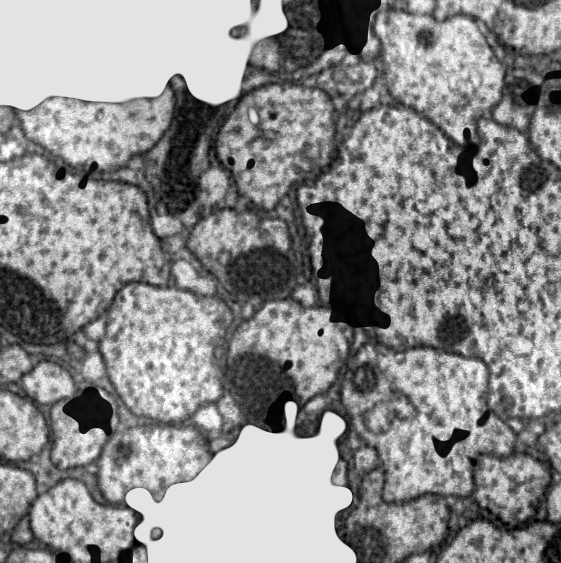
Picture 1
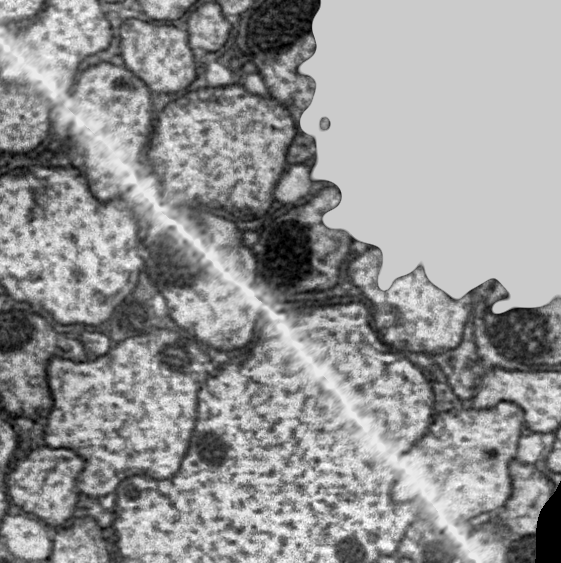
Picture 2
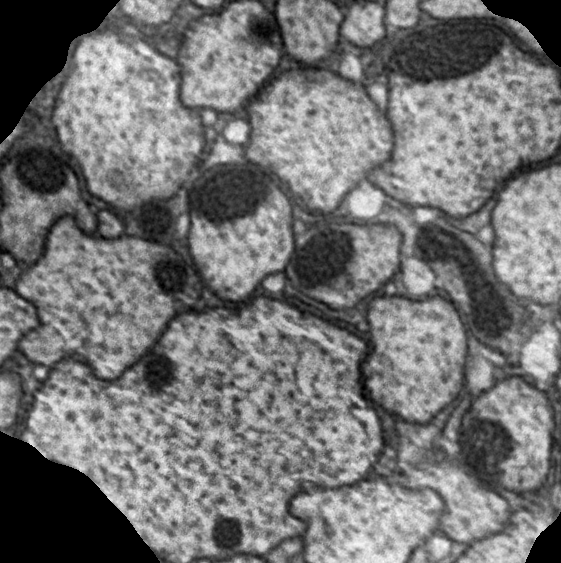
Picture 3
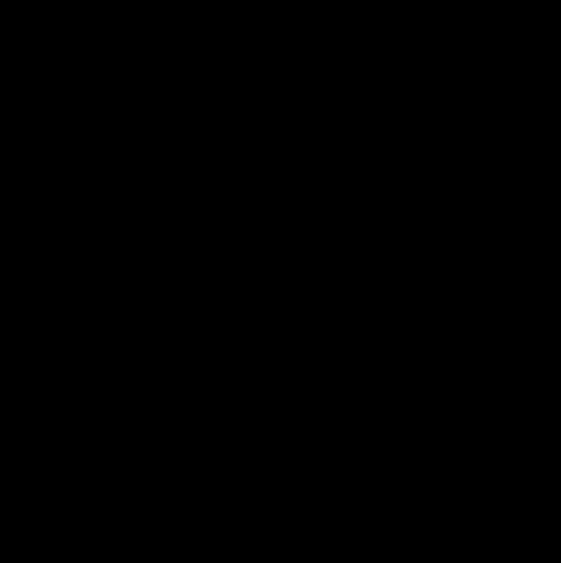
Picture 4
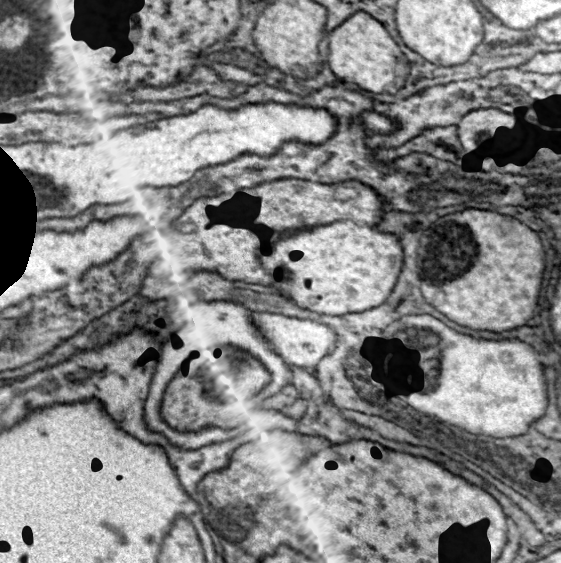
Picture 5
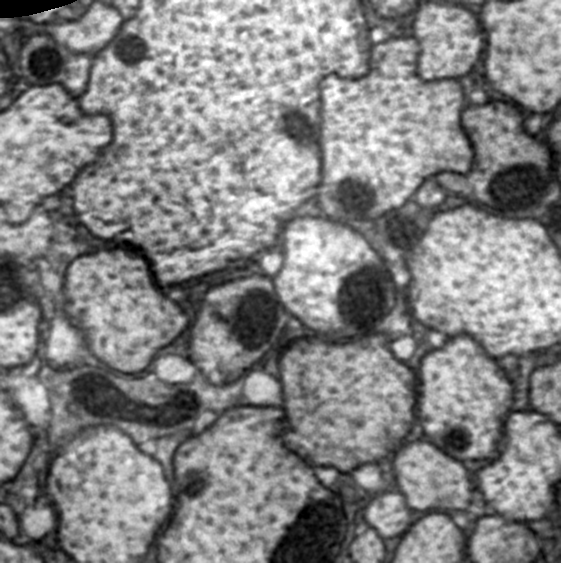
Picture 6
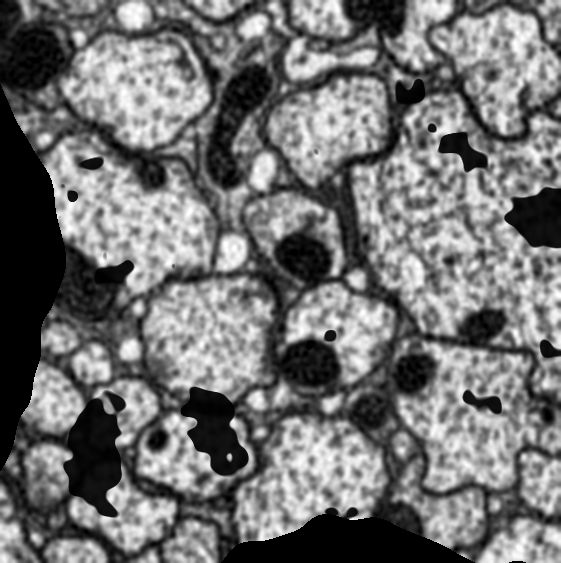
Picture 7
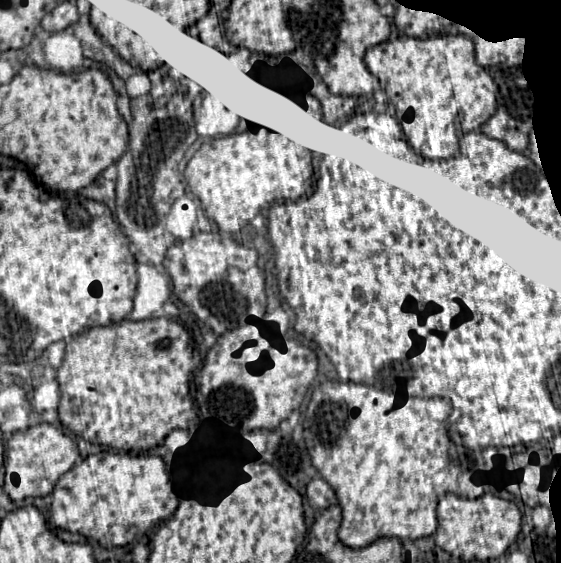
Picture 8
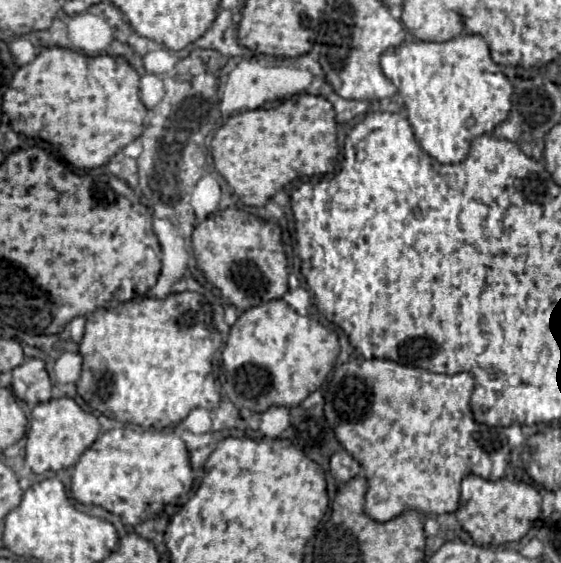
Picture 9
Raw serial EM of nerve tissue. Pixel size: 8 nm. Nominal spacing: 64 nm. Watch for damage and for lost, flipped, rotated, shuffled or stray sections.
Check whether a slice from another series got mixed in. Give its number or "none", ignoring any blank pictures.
5

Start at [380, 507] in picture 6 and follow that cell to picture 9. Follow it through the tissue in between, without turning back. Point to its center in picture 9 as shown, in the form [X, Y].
[31, 381]

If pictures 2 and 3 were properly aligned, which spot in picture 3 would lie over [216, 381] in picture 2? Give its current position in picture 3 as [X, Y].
[195, 320]

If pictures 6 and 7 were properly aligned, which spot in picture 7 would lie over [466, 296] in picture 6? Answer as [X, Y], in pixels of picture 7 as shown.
[299, 467]

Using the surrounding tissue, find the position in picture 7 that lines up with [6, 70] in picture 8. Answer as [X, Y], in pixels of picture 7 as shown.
[81, 36]

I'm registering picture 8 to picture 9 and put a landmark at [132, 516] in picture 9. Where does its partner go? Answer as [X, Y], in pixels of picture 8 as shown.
[111, 542]

